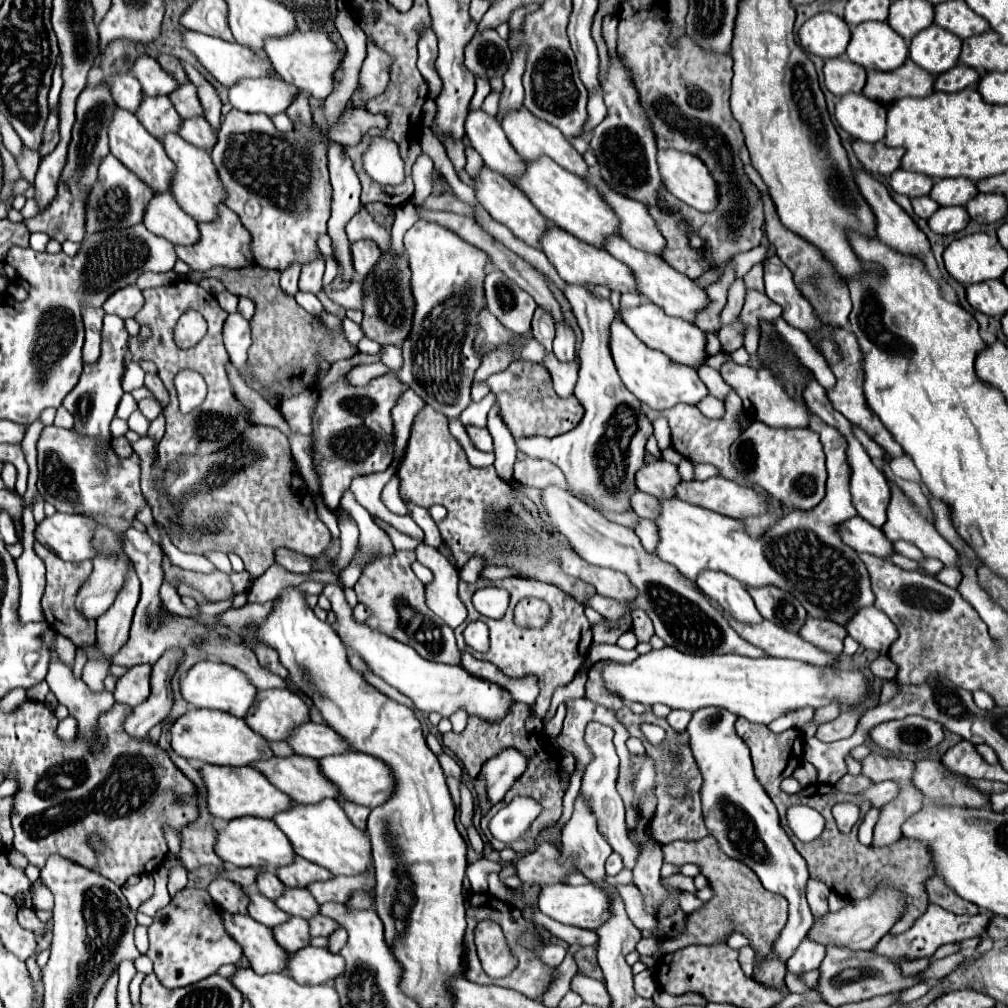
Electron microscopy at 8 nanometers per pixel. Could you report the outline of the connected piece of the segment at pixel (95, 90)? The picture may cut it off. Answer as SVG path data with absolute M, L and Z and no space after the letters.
M107 82L87 86L81 92L81 96L77 100L77 120L75 120L75 126L73 126L69 156L67 156L67 164L61 172L57 196L49 204L47 210L43 210L41 214L37 214L31 220L25 220L27 228L31 228L31 232L33 230L45 232L49 238L57 240L59 244L63 244L65 240L73 240L73 242L83 240L83 236L85 236L85 200L87 200L89 188L97 182L97 168L99 168L101 160L109 154L107 128L113 120L115 110L117 110L117 104L111 96Z

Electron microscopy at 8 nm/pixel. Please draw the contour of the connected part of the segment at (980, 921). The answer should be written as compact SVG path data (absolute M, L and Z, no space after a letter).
M929 904L927 912L907 932L899 934L899 936L891 936L891 934L883 936L881 942L875 946L875 952L887 956L893 962L897 962L899 958L921 958L921 956L931 958L935 954L935 950L943 944L961 942L961 940L967 940L967 938L981 938L987 932L987 924L989 924L991 916L993 914L989 910L983 910L975 916L957 916L957 914L943 910L937 904Z

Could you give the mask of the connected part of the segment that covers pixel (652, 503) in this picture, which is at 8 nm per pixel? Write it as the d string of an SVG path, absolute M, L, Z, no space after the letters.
M637 492L631 500L631 506L633 510L641 516L641 518L647 518L647 520L655 520L661 512L661 504L659 500L655 500L653 496L645 494L645 492Z

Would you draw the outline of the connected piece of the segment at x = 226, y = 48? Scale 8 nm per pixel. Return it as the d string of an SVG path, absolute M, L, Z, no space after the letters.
M185 30L185 44L199 58L203 68L209 74L213 74L227 88L235 86L243 78L263 78L263 76L269 76L271 64L267 60L259 58L257 54L253 54L249 48L237 44L237 42L225 42L221 38L213 38L213 36L205 36L205 34L197 34L197 32Z

